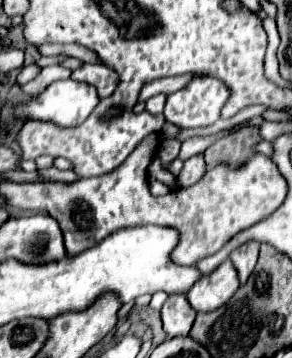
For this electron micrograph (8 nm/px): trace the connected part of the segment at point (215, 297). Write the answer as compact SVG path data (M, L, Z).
M230 260L222 262L214 272L200 278L188 294L188 302L196 312L212 312L224 306L238 288L238 274Z

